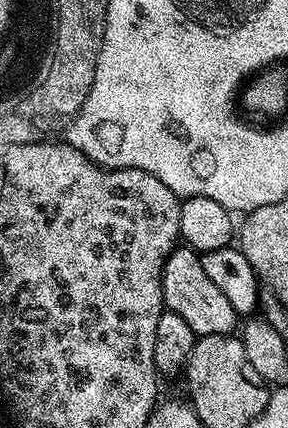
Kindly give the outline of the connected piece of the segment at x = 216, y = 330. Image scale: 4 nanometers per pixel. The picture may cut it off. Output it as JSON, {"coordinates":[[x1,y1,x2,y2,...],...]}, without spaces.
{"coordinates":[[176,247,167,256,161,279,163,288,163,303,170,312,181,315,185,323,195,332,196,338,209,335,234,334,237,329,237,314,233,303,225,299,221,287,205,275,205,267,201,267,201,256,190,247]]}

